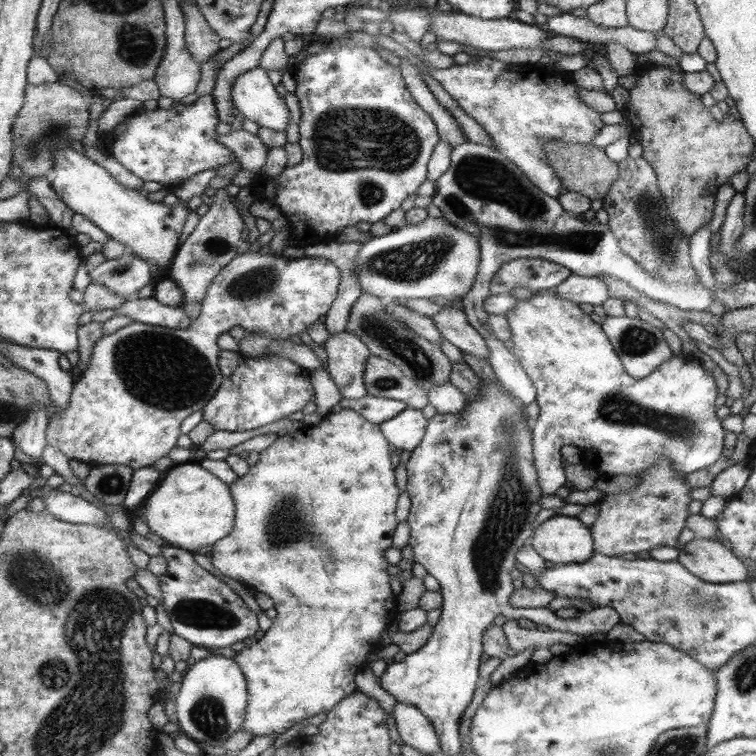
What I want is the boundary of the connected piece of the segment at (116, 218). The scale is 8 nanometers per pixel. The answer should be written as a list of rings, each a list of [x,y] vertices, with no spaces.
[[[72,148],[57,150],[53,159],[55,159],[55,166],[53,166],[52,187],[69,205],[69,209],[73,213],[85,216],[109,238],[123,244],[126,251],[145,259],[145,262],[153,265],[153,270],[157,270],[160,277],[167,277],[169,264],[177,251],[177,240],[179,240],[181,228],[185,225],[187,213],[191,211],[187,206],[187,201],[204,192],[209,180],[215,176],[215,170],[204,170],[203,173],[189,177],[177,187],[175,194],[179,202],[164,205],[162,202],[147,200],[136,189],[125,188],[117,183],[103,167]]]

